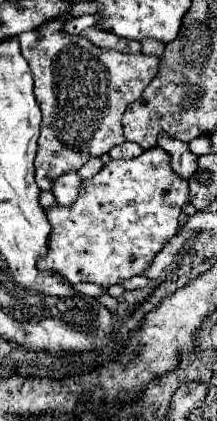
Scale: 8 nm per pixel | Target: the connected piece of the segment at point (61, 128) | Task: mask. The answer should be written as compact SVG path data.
M56 17L40 27L22 33L20 47L34 73L34 95L42 111L38 153L36 153L36 183L42 191L52 191L54 181L62 173L78 171L94 157L102 157L112 147L124 143L122 115L136 101L144 87L158 73L158 57L122 55L96 47L82 35L64 31L68 17Z

